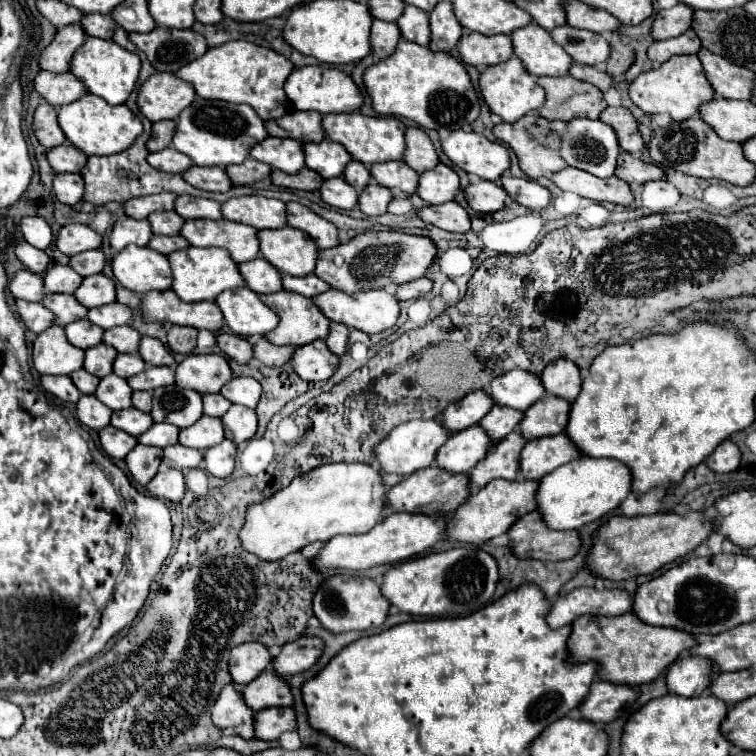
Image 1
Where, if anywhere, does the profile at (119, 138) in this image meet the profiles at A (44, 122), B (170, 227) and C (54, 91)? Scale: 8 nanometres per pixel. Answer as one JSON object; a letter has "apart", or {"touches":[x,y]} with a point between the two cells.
{"A":{"touches":[59,127]},"B":"apart","C":{"touches":[71,102]}}

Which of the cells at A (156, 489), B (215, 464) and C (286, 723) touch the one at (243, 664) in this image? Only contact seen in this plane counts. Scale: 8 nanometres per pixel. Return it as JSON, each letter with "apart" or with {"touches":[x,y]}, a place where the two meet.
{"A":"apart","B":"apart","C":"apart"}

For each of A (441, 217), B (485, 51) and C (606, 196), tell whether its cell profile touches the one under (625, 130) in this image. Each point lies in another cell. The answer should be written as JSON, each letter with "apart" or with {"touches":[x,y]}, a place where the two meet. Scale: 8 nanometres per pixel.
{"A":"apart","B":"apart","C":"apart"}

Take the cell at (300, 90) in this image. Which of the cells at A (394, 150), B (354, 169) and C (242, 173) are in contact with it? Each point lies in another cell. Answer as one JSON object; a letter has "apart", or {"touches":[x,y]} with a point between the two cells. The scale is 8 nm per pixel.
{"A":{"touches":[340,112]},"B":"apart","C":"apart"}

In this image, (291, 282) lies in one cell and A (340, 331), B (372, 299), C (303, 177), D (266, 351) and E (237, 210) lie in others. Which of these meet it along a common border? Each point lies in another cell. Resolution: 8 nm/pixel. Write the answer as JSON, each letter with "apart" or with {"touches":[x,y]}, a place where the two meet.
{"A":"apart","B":{"touches":[321,292]},"C":"apart","D":"apart","E":"apart"}

